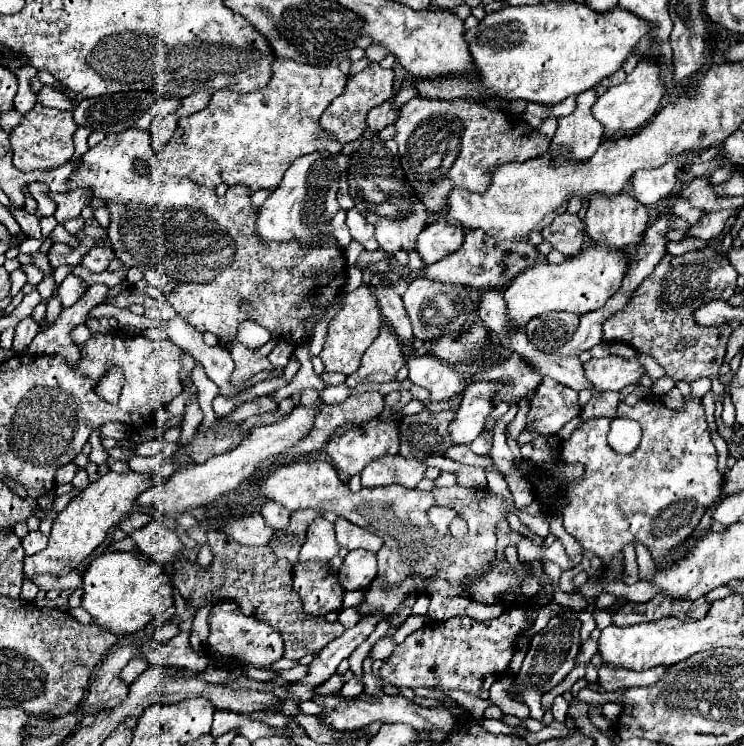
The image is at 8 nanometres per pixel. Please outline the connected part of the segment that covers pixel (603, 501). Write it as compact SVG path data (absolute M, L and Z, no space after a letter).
M693 397L691 401L685 401L683 411L671 411L659 401L653 403L653 401L645 401L645 399L641 399L639 403L635 404L635 407L629 407L624 402L619 405L619 410L623 407L626 409L625 412L619 413L619 418L627 415L627 417L635 419L643 431L641 443L633 453L621 455L607 445L607 433L609 433L609 423L612 418L599 417L593 421L583 421L571 433L571 437L567 441L563 441L559 447L561 461L585 465L583 479L567 485L565 481L553 479L551 475L531 473L531 483L537 491L537 495L541 497L541 501L561 507L559 513L563 515L563 525L565 525L567 533L573 535L581 543L583 549L597 553L605 565L615 557L615 553L623 551L623 547L627 543L631 543L631 545L643 543L651 551L653 559L661 563L677 547L681 547L687 541L687 537L699 525L705 511L711 505L717 505L721 501L725 475L721 475L717 469L717 451L709 437L709 427L705 423L705 411L703 411L701 399Z

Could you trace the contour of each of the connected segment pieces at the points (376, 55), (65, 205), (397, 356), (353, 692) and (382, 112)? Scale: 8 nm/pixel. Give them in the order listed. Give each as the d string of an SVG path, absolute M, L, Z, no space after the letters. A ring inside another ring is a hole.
M373 43L373 45L367 49L367 59L369 59L369 61L375 61L375 63L379 63L381 59L385 59L387 55L389 55L389 49L383 47L383 45L379 45L379 43Z
M89 187L85 189L73 189L69 193L49 193L49 197L57 203L57 211L55 211L55 219L59 223L71 219L71 217L79 217L81 209L87 207L93 199L93 191Z
M383 325L377 339L365 351L357 373L347 377L347 387L359 383L387 383L393 381L397 371L405 365L405 355L389 325Z
M355 677L344 684L341 689L341 694L348 699L357 697L361 692L363 692L363 686L360 680L357 680Z
M391 99L389 103L383 103L381 107L369 111L369 117L367 117L367 129L377 129L377 131L381 131L383 127L395 123L397 117L399 117L399 107L397 107L395 101Z

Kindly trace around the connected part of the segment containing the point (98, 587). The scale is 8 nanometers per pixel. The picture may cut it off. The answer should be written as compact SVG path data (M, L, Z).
M139 549L135 551L107 551L95 557L83 573L83 603L81 607L89 611L97 625L113 631L113 633L135 633L143 629L155 615L163 613L173 605L173 587L169 585L169 577L165 577L163 569L155 561L141 561Z

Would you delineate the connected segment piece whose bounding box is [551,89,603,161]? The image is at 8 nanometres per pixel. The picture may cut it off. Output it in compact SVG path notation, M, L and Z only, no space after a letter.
M589 89L577 95L575 111L559 119L559 129L551 139L553 147L571 147L573 159L589 159L603 141L603 125L591 115L591 105L597 101L597 91Z

